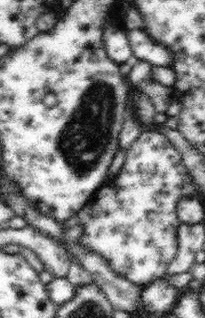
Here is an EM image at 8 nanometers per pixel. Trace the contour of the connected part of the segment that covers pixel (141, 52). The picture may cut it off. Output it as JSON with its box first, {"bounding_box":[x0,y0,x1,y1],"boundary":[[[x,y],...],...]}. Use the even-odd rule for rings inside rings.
{"bounding_box":[127,29,174,67],"boundary":[[[144,29],[127,30],[134,57],[148,61],[152,66],[170,67],[174,56],[167,47],[156,43]]]}

